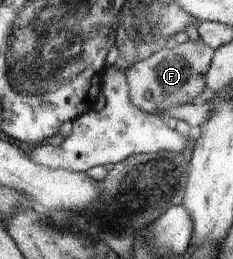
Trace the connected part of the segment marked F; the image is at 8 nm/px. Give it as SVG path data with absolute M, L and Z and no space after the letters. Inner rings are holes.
M201 38L155 52L151 59L135 64L125 74L131 102L145 113L163 117L172 107L192 103L205 88L205 74L210 70L211 58L214 58L214 49Z

